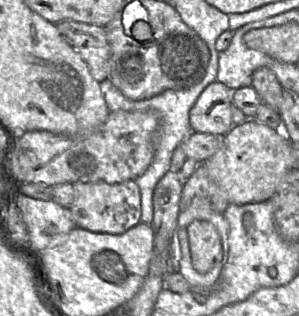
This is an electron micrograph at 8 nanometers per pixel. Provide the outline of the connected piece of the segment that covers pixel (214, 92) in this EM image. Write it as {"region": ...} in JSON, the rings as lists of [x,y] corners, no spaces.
{"region":[[[210,83],[190,109],[192,132],[224,136],[233,127],[232,95],[224,84]]]}

